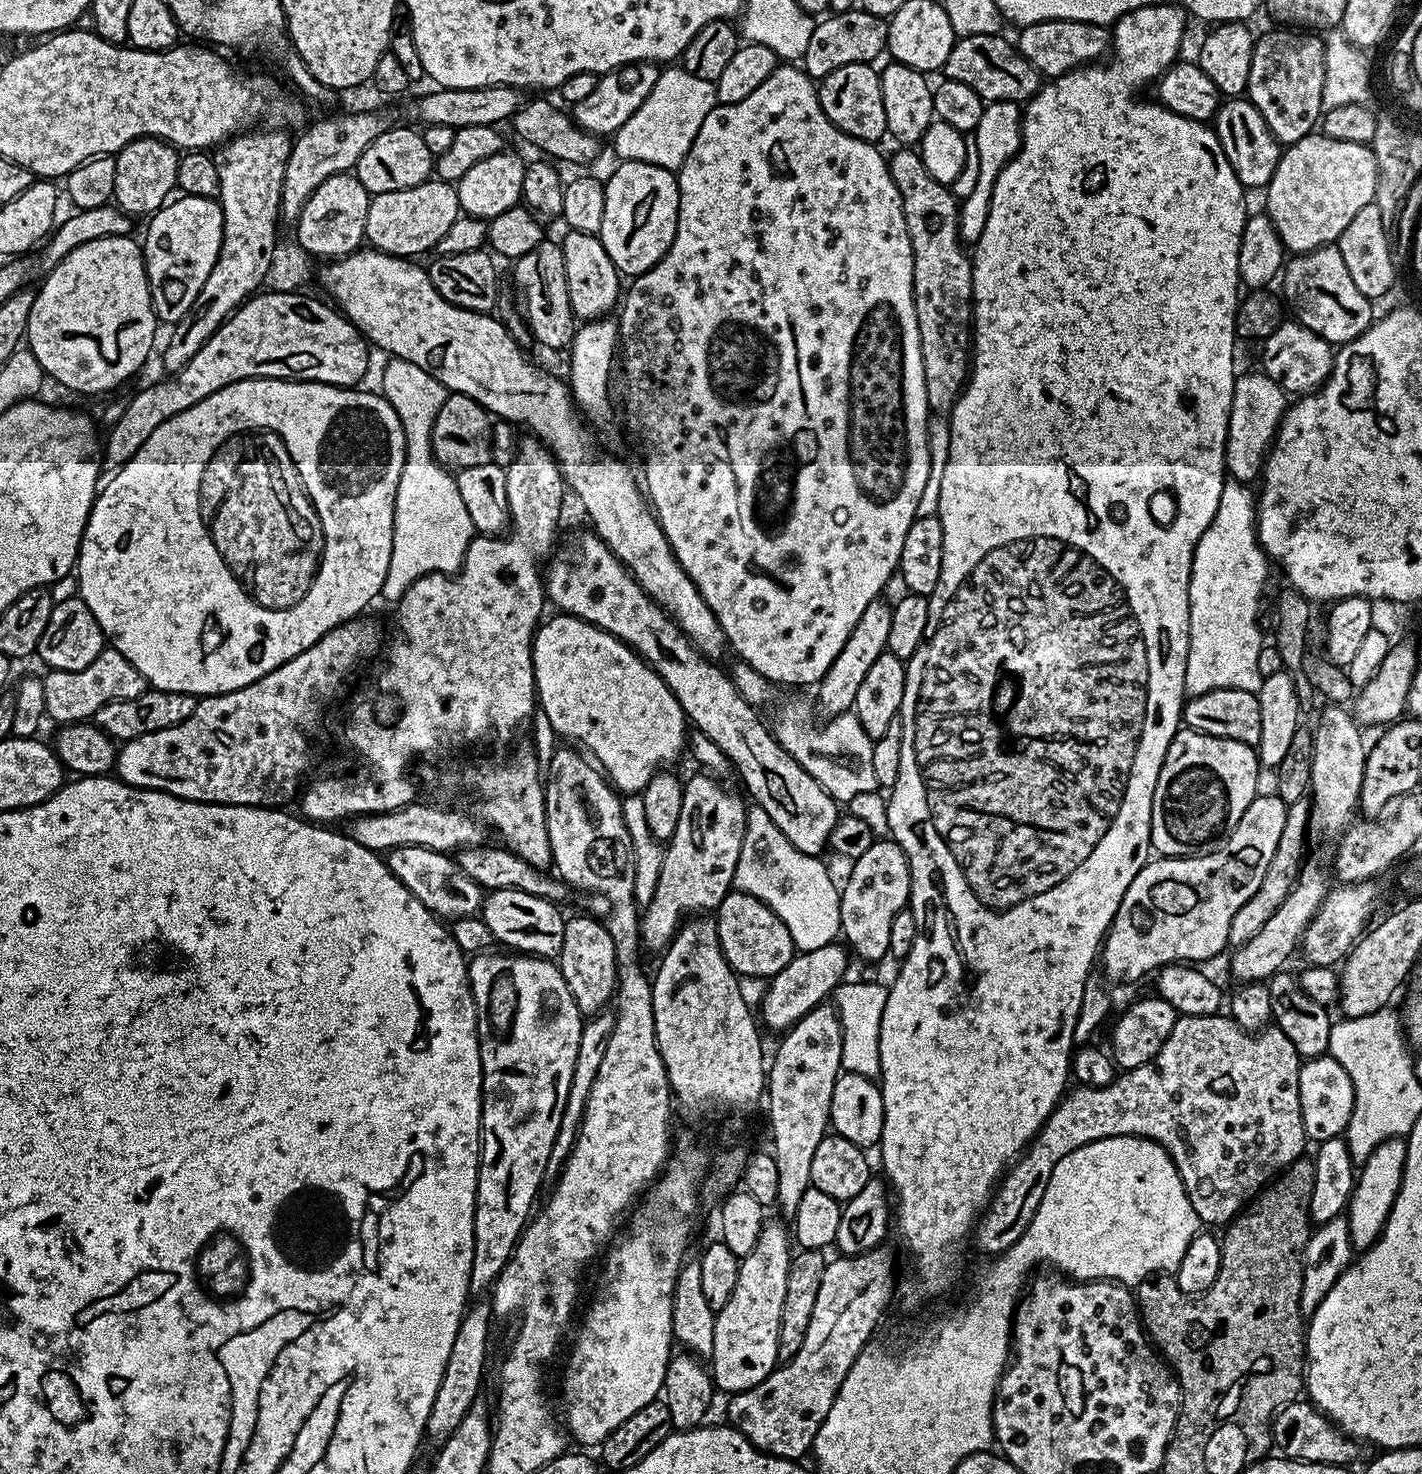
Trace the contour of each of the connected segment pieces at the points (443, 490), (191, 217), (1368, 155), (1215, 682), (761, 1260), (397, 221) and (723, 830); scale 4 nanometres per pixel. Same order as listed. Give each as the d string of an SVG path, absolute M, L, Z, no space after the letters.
M395 358L387 361L384 373L380 376L382 395L394 406L404 428L406 455L404 469L396 487L396 513L392 515L392 553L390 566L386 570L386 578L380 587L383 599L398 602L404 596L404 591L418 578L431 572L446 572L455 574L460 571L460 563L464 561L466 550L474 539L474 529L470 522L470 514L466 510L466 502L462 502L462 494L458 494L458 486L453 473L436 463L432 454L432 424L436 421L438 410L442 406L446 389L444 385L430 375L425 368L414 366L408 360Z
M181 195L180 200L177 198L169 199L168 203L163 208L159 208L156 212L152 213L150 219L147 221L148 233L145 234L144 240L142 239L142 251L144 254L144 269L148 275L148 289L152 295L152 310L156 314L157 321L168 323L168 326L174 326L179 320L187 314L194 306L194 302L198 298L198 294L202 290L202 286L206 282L206 278L210 278L210 270L214 266L214 262L220 253L222 246L222 234L224 233L224 215L220 209L219 199L211 200L210 198L194 198L193 196Z
M1313 134L1302 138L1298 142L1287 145L1280 153L1280 161L1274 170L1274 178L1270 178L1266 189L1268 195L1268 208L1266 208L1267 216L1272 219L1274 226L1280 235L1280 241L1284 243L1285 249L1289 253L1299 254L1302 252L1313 252L1315 248L1327 248L1335 245L1340 239L1342 230L1346 230L1346 226L1350 226L1350 218L1354 218L1354 214L1358 214L1358 210L1362 210L1362 206L1373 203L1376 198L1376 159L1372 153L1371 147L1358 142L1338 142L1338 138L1330 138L1323 134Z
M1227 477L1219 494L1218 509L1206 526L1192 559L1192 573L1188 587L1188 657L1184 690L1189 697L1201 696L1212 688L1237 688L1247 692L1260 689L1260 628L1256 625L1256 611L1260 608L1260 591L1268 576L1269 557L1265 556L1260 540L1256 537L1255 495L1251 487L1236 478Z
M765 1223L762 1234L758 1234L758 1242L754 1246L754 1250L750 1250L750 1254L746 1254L741 1259L738 1282L734 1282L734 1294L730 1294L730 1302L726 1302L726 1306L722 1306L722 1310L716 1313L716 1321L714 1322L714 1350L710 1357L710 1373L715 1387L719 1391L721 1388L722 1391L728 1392L727 1394L735 1394L750 1390L752 1387L758 1386L778 1364L778 1330L782 1318L782 1298L786 1298L786 1274L794 1255L793 1249L788 1249L788 1242L790 1244L790 1232L787 1227L784 1229L780 1224Z
M429 178L406 190L377 192L369 199L364 235L371 247L391 256L416 258L419 252L432 252L436 243L462 215L458 194L449 181Z
M708 774L699 775L690 777L684 784L682 815L674 834L666 841L656 888L647 901L648 909L642 912L640 939L643 947L655 954L663 953L671 944L685 917L719 908L722 898L734 888L734 870L746 834L745 797L731 792L724 785L727 783L719 779Z

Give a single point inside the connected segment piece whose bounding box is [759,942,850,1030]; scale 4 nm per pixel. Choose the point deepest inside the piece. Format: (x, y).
(812, 977)

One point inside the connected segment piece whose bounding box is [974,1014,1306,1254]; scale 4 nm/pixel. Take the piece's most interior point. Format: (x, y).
(1223, 1103)

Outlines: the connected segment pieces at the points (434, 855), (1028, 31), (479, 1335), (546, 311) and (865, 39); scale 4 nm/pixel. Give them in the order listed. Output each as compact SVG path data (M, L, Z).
M398 846L390 848L386 853L386 863L390 874L422 902L435 916L448 920L457 920L459 916L475 916L484 907L485 889L474 882L456 864L449 853L435 852L426 846Z
M1039 20L1025 24L1019 29L1020 37L1015 37L1017 50L1030 62L1044 78L1055 78L1072 72L1075 68L1100 62L1109 55L1112 47L1112 34L1105 25L1078 22L1077 20Z
M480 1298L477 1300L480 1300L477 1304L472 1302L467 1305L465 1314L458 1326L458 1334L454 1334L454 1346L450 1346L450 1358L446 1358L446 1370L442 1374L442 1382L438 1382L438 1394L434 1394L434 1406L430 1406L430 1418L426 1429L426 1436L429 1441L431 1439L436 1440L435 1442L448 1440L450 1434L454 1434L454 1430L458 1430L458 1422L462 1422L462 1418L466 1418L473 1402L481 1399L480 1383L484 1380L484 1367L488 1364L488 1339L492 1336L494 1313L492 1305L487 1299Z
M545 238L541 244L534 246L530 254L522 254L514 262L516 268L512 276L516 279L516 288L520 291L520 300L524 303L522 315L524 323L533 341L545 344L548 348L567 349L576 335L577 321L570 306L570 290L566 282L566 262L557 241Z
M857 6L849 12L832 12L821 20L824 21L813 27L806 54L802 57L802 67L813 81L823 80L842 66L876 62L880 55L885 55L888 47L888 20L885 17L875 16Z

